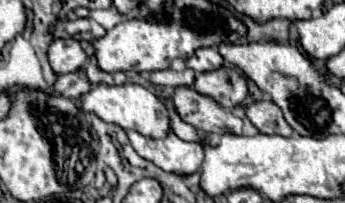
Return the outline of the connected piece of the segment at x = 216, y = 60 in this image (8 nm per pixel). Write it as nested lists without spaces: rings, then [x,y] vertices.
[[[199,48],[189,60],[187,60],[187,68],[195,70],[195,72],[211,72],[215,68],[221,68],[225,64],[223,56],[219,54],[217,48]]]

